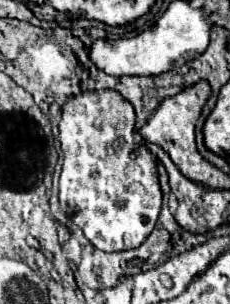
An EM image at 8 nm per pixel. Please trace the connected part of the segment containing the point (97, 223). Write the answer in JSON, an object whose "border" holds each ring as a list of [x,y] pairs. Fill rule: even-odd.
{"border":[[[87,90],[69,96],[61,108],[59,142],[63,150],[61,210],[103,252],[141,246],[155,228],[161,210],[161,186],[155,156],[147,146],[135,142],[133,104],[115,90]]]}

